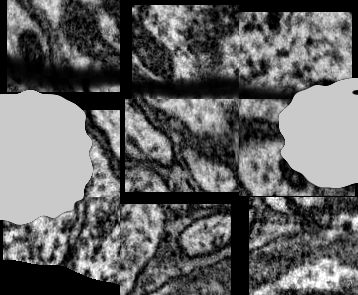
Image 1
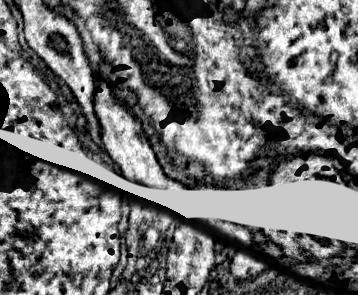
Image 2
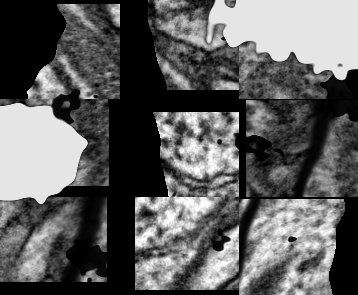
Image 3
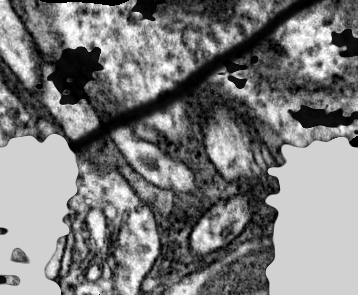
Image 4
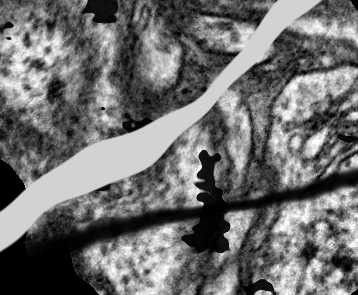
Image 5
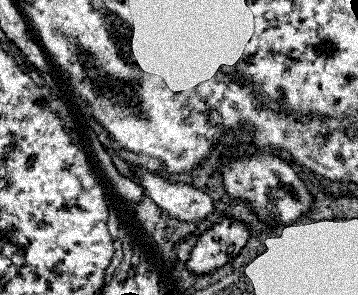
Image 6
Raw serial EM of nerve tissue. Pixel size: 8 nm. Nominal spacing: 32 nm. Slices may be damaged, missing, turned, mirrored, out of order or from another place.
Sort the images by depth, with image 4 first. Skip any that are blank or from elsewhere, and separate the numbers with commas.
4, 5, 3, 6, 2, 1

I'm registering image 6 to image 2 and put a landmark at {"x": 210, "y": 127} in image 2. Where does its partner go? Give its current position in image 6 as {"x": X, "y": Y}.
{"x": 164, "y": 131}

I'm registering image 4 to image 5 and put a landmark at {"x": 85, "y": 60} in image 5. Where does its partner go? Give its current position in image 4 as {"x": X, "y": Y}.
{"x": 276, "y": 85}

